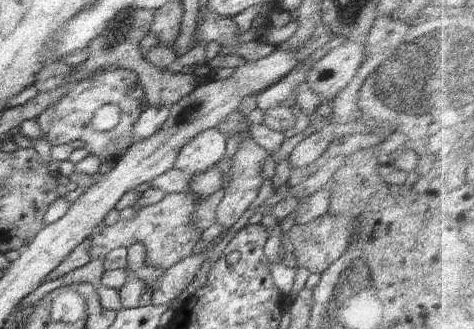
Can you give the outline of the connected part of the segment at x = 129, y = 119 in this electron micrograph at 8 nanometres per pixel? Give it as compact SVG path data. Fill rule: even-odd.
M128 69L106 71L78 80L72 88L56 104L36 116L36 122L51 145L72 144L83 146L89 155L97 156L102 161L118 161L132 145L132 131L134 123L138 121L145 107L145 93L139 84L138 75ZM105 105L117 105L120 108L120 123L110 132L98 132L92 126L94 113ZM118 137L116 144L112 140Z

